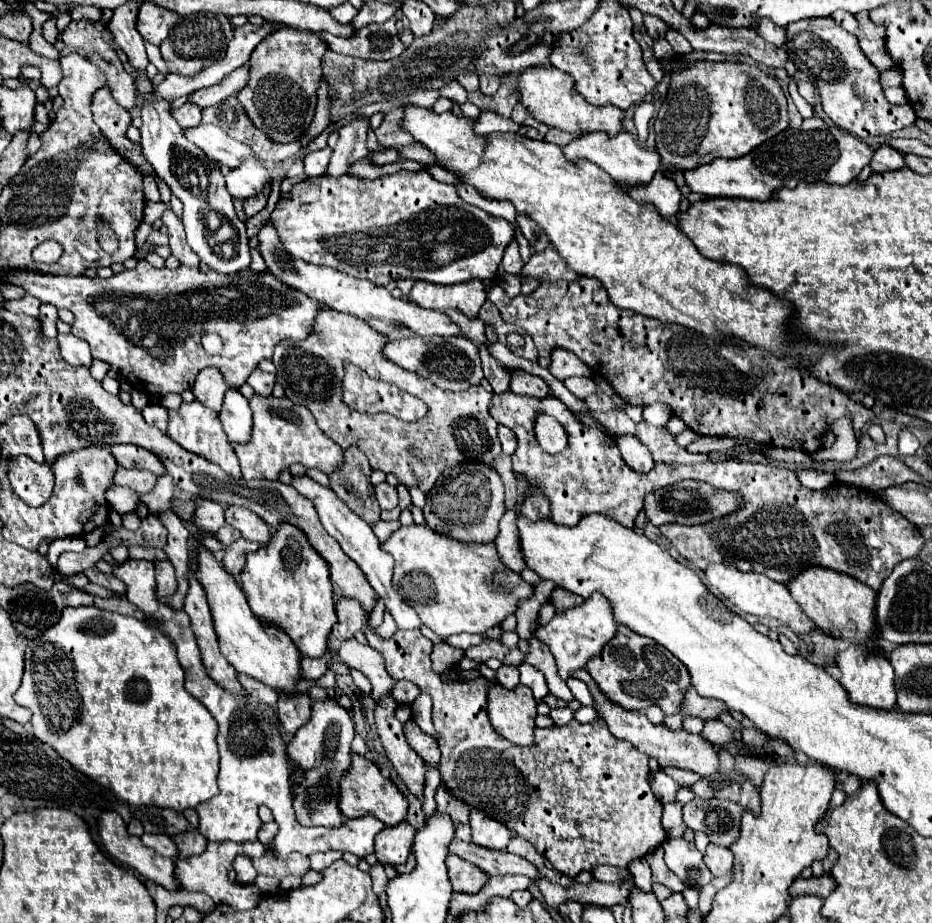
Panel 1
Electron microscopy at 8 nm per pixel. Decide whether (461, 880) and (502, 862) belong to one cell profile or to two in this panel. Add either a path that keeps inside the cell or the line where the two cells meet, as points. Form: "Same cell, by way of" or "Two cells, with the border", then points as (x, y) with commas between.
Two cells, with the border (449, 854), (464, 859), (464, 861), (471, 863), (471, 866), (478, 867), (479, 870), (483, 871), (483, 874), (487, 875), (487, 878)

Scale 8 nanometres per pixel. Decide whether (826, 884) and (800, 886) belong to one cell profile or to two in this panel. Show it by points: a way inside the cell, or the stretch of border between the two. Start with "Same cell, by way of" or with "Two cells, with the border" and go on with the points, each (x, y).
Same cell, by way of (814, 888)

